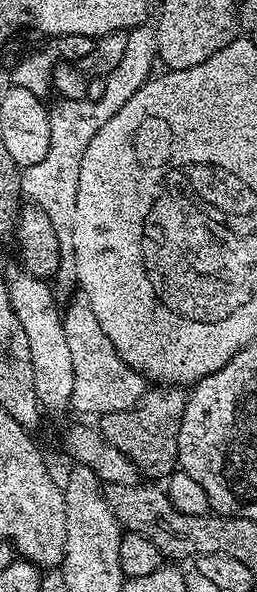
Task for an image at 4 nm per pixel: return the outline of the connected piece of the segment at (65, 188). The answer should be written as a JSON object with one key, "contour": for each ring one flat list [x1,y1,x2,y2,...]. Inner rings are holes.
{"contour":[[146,23,128,30,127,51,123,55,122,61,119,62,119,67,115,67,115,71,111,71,108,77,105,78,106,87,104,88,103,96,94,102,87,100,54,100,54,105,51,105,49,109,51,147,47,147,47,155,43,155,43,160,40,163,27,167,21,174,22,194,38,209,43,210,47,217,51,219,51,223,55,227,55,233,59,238,59,267,56,268,51,278,53,294,57,299,63,299,63,297,71,297,75,293,74,297,66,305,64,303,61,321,64,334,67,337,68,348,71,350,72,370,74,372,74,386,71,390,70,402,72,408,77,408,81,413,100,415,102,413,114,413,115,411,127,411,140,404,147,392,146,378,142,377,137,370,131,368,121,358,119,351,115,351,111,339,107,339,107,331,103,331,99,318,95,316,95,311,91,307,91,299,87,299,85,293,77,291,79,283,78,267,75,260,73,221,75,204,78,199,79,167,83,167,83,151,87,151,87,146,91,144,91,139,95,139,95,134,99,131,99,127,103,127,103,123,107,123,107,119,111,119,111,115,115,115,115,111,119,111,119,107,123,107,123,103,127,103,127,99,131,99,131,95,135,95,135,91,139,91,139,87,143,87,146,81,150,80,151,74,154,72,154,70,152,71,153,61,155,65,157,60,156,28,152,24]]}

